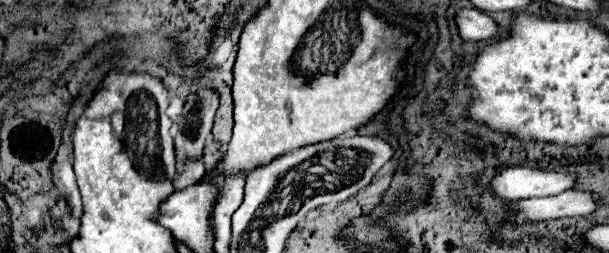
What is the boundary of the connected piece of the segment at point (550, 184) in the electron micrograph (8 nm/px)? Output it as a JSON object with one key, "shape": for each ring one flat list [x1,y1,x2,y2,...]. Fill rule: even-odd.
{"shape":[[507,168,493,178,493,194,503,200,555,196,575,186,575,176,543,172,541,168]]}

